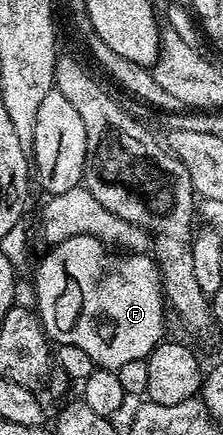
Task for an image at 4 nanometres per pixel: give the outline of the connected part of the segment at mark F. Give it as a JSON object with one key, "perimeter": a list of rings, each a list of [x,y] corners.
{"perimeter":[[[89,234],[65,239],[59,245],[52,244],[47,250],[33,279],[36,291],[34,308],[43,326],[50,326],[50,321],[55,324],[54,340],[59,345],[81,347],[81,351],[89,354],[89,359],[93,359],[93,363],[100,369],[117,371],[125,367],[125,363],[146,361],[159,342],[164,340],[163,324],[167,321],[163,314],[165,294],[158,264],[142,253],[112,251]]]}

